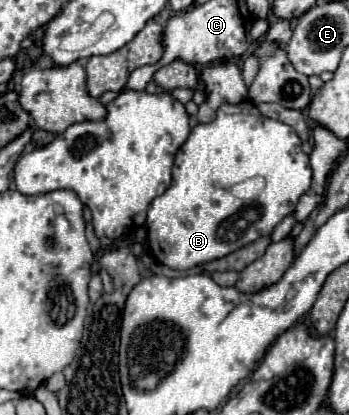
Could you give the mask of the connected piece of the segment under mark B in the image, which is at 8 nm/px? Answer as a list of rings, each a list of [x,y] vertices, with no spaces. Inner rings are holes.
[[[244,100],[244,102],[234,104],[234,106],[230,106],[230,104],[220,106],[220,108],[218,108],[218,116],[214,118],[214,122],[210,122],[210,124],[196,124],[196,126],[192,128],[188,140],[186,140],[186,142],[182,144],[182,148],[176,152],[176,160],[174,160],[174,168],[172,168],[172,184],[170,184],[170,188],[168,188],[162,196],[156,196],[156,198],[152,200],[152,204],[150,204],[150,208],[148,208],[148,220],[146,220],[146,226],[148,226],[150,252],[152,252],[152,256],[154,256],[160,264],[166,264],[168,268],[174,268],[174,270],[188,270],[188,268],[194,268],[194,266],[212,262],[212,260],[216,260],[216,258],[224,258],[224,256],[228,256],[228,254],[240,250],[242,246],[246,246],[246,244],[258,240],[260,236],[270,236],[272,230],[276,228],[276,224],[280,224],[288,214],[294,212],[294,208],[296,208],[300,196],[310,188],[310,178],[312,178],[312,170],[310,170],[310,164],[308,164],[308,156],[300,150],[300,138],[298,138],[298,134],[296,134],[288,124],[278,122],[278,120],[270,120],[270,118],[262,116],[262,114],[258,112],[258,108],[256,108],[250,100]],[[248,208],[258,208],[260,218],[256,220],[256,224],[246,222],[246,218],[244,218],[244,210],[248,210]]]

